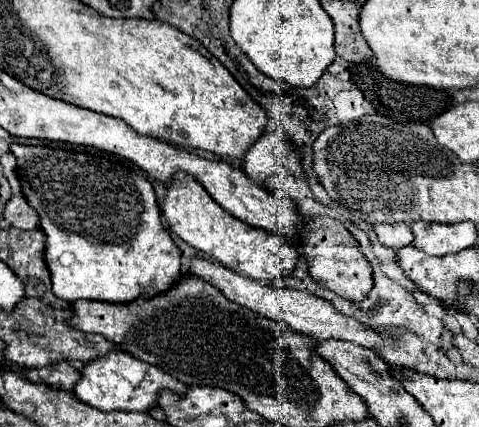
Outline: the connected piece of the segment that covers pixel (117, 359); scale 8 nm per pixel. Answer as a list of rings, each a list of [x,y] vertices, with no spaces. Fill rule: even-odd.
[[[109,351],[109,355],[101,355],[101,359],[93,359],[93,363],[85,363],[81,367],[81,379],[75,383],[75,395],[101,411],[149,411],[157,407],[157,397],[161,389],[175,391],[183,395],[187,385],[163,373],[161,369],[135,359],[125,351]]]

